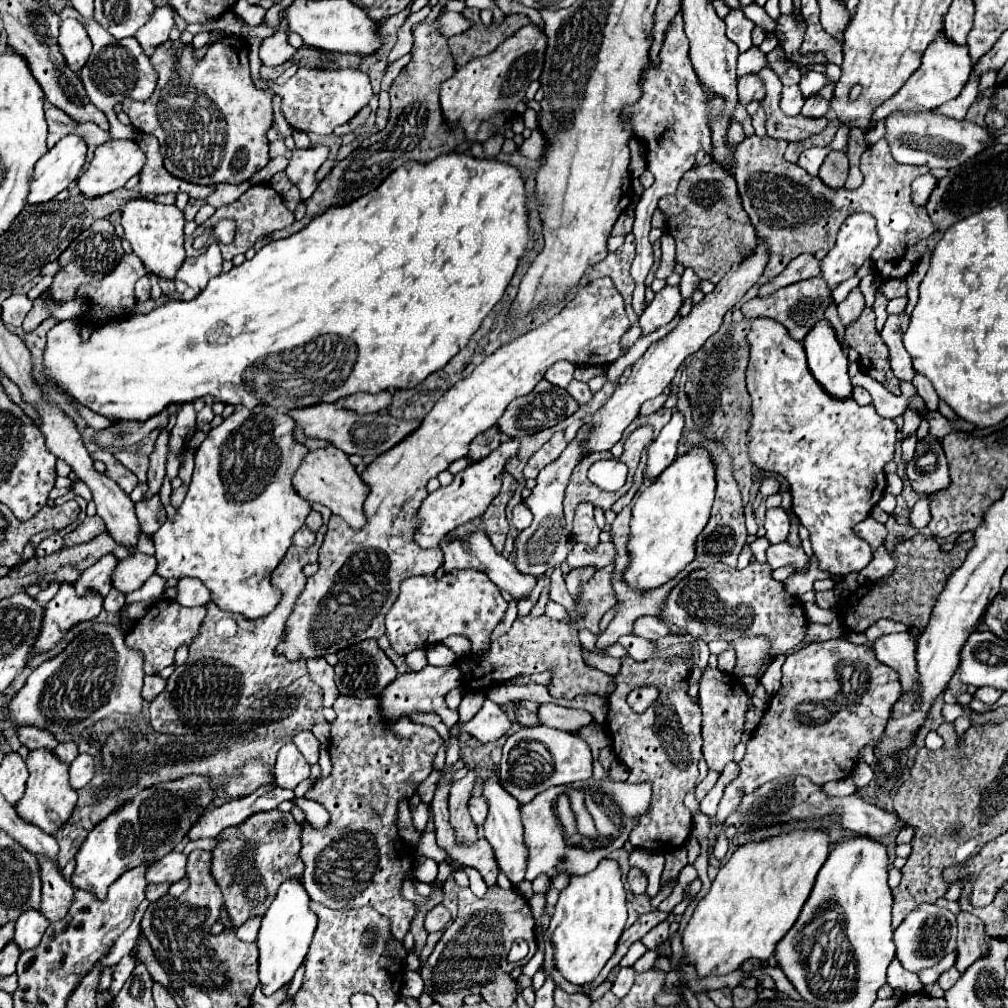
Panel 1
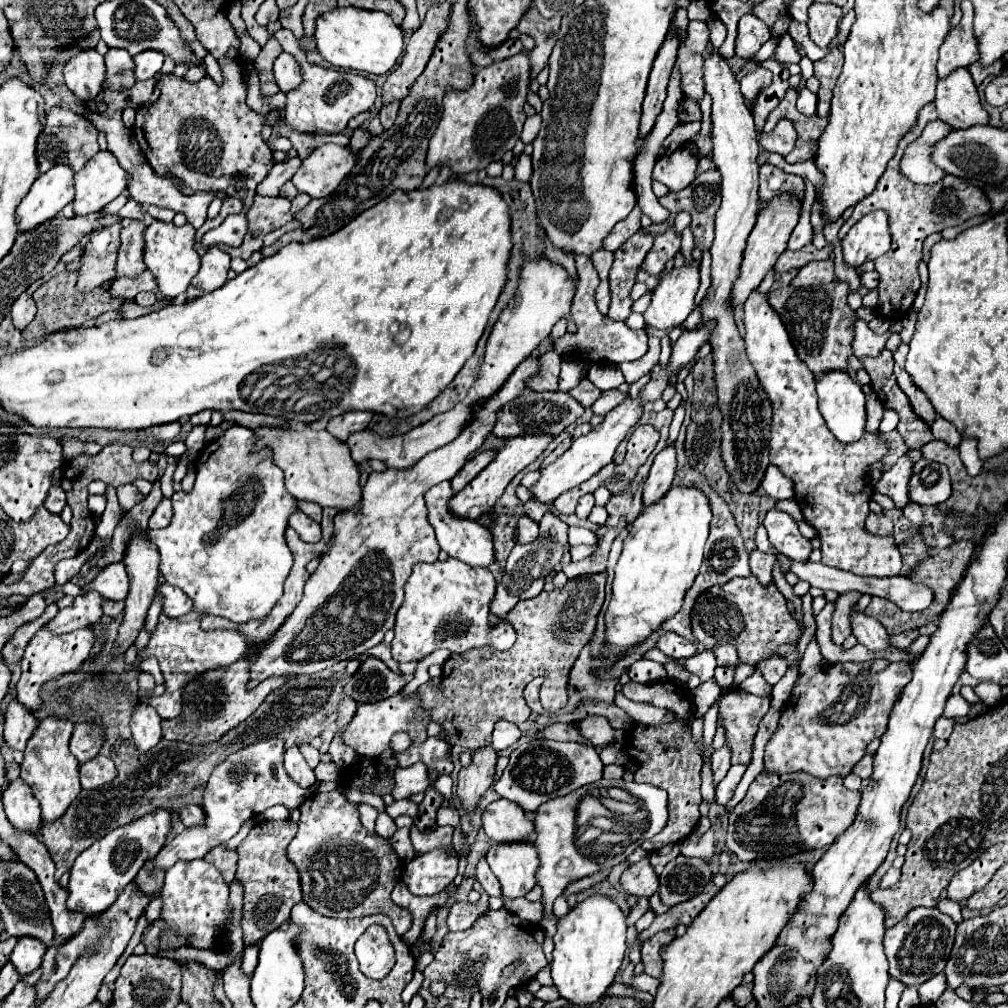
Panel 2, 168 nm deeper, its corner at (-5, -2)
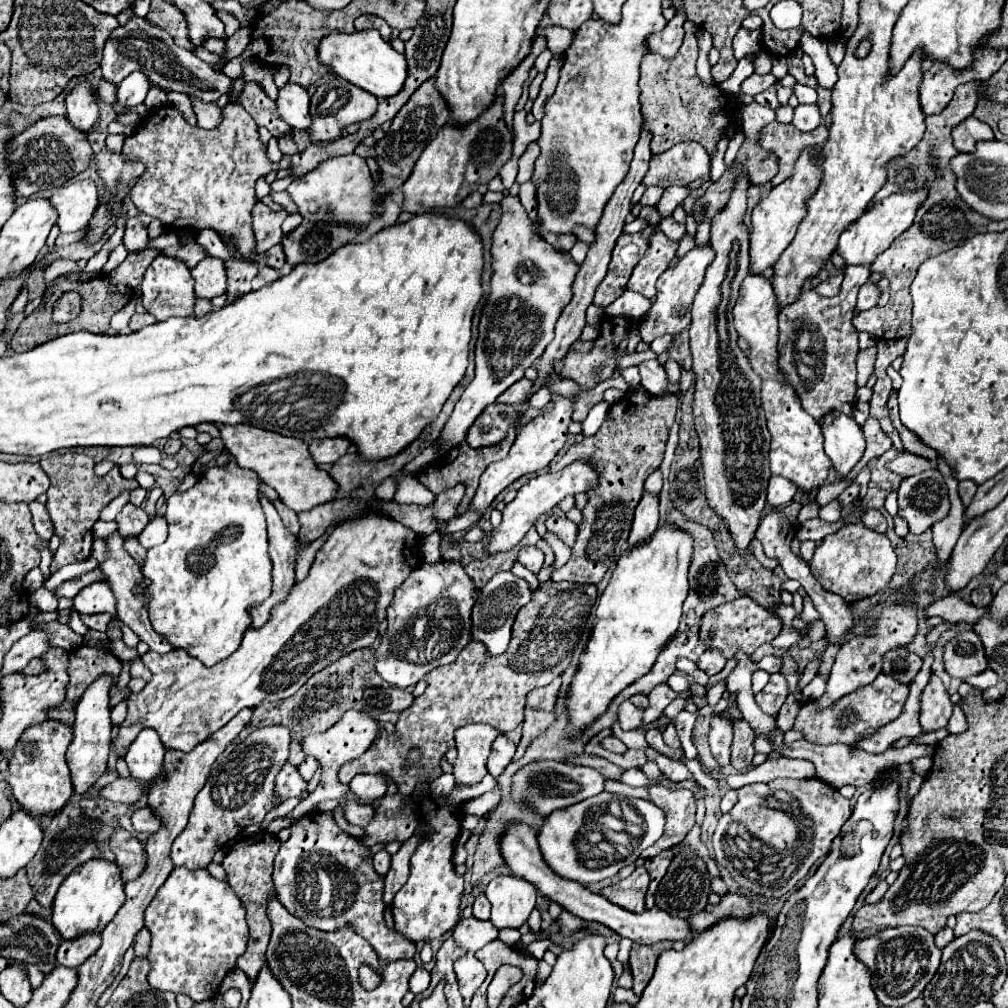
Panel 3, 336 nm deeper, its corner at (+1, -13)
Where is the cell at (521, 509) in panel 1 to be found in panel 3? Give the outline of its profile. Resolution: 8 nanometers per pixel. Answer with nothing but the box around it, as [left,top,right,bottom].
[519,547,543,573]

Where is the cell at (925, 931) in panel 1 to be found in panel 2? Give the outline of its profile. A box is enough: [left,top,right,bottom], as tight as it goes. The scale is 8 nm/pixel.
[883,908,955,986]

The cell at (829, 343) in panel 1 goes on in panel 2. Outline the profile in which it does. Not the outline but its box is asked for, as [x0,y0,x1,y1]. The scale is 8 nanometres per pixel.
[817,372,865,444]

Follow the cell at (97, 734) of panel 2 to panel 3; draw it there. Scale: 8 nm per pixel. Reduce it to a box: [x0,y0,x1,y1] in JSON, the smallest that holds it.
[67,675,111,793]

